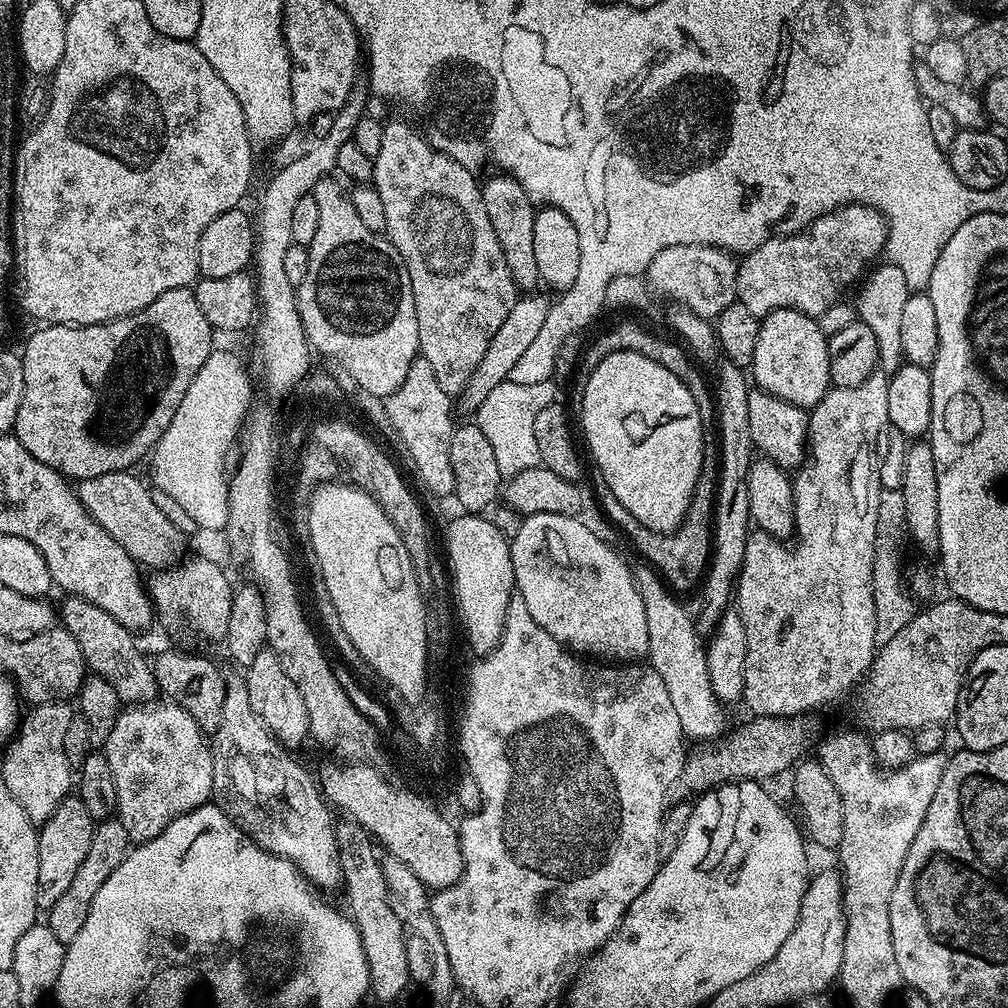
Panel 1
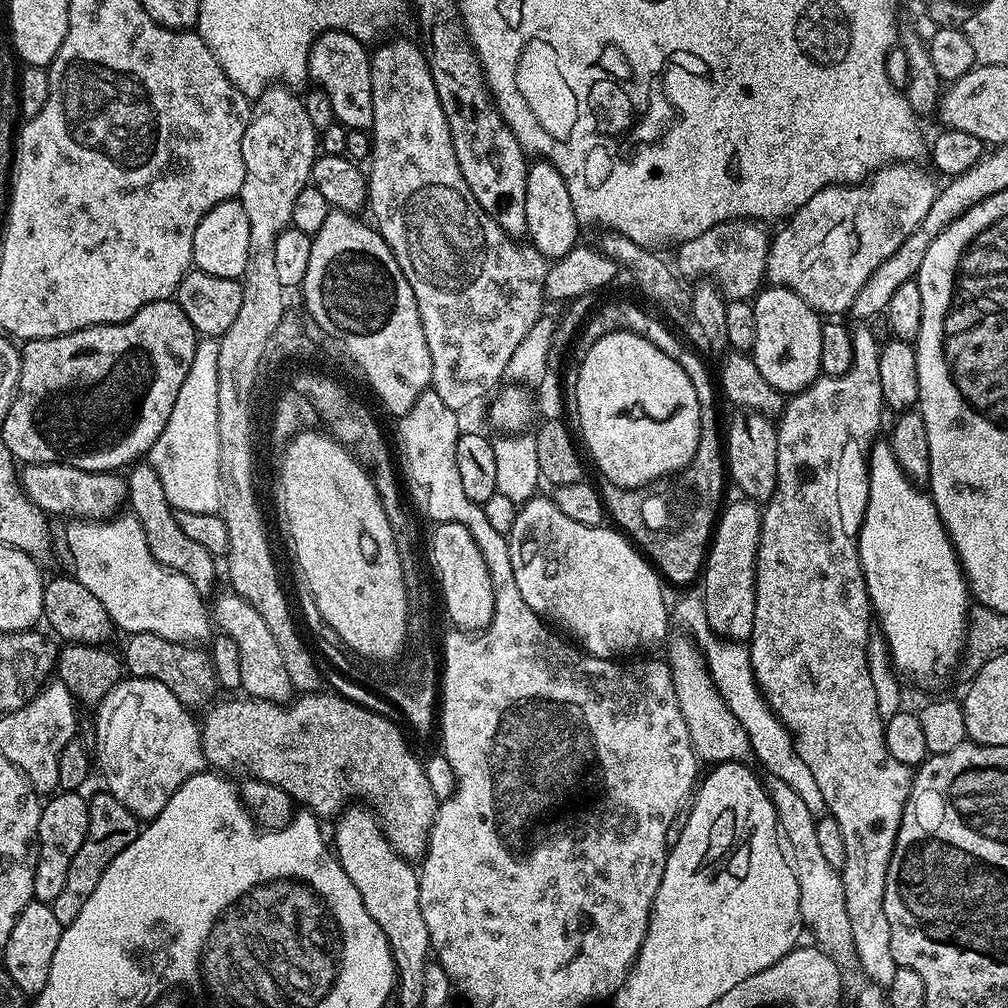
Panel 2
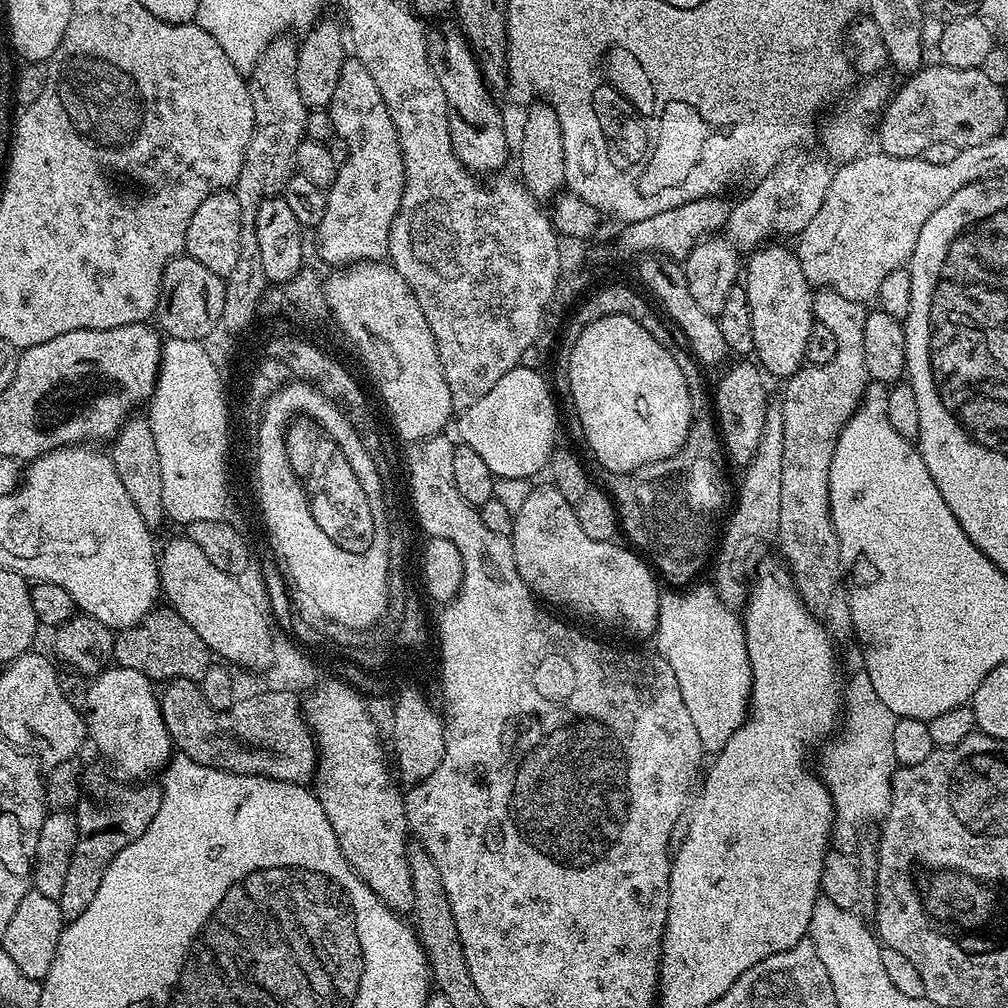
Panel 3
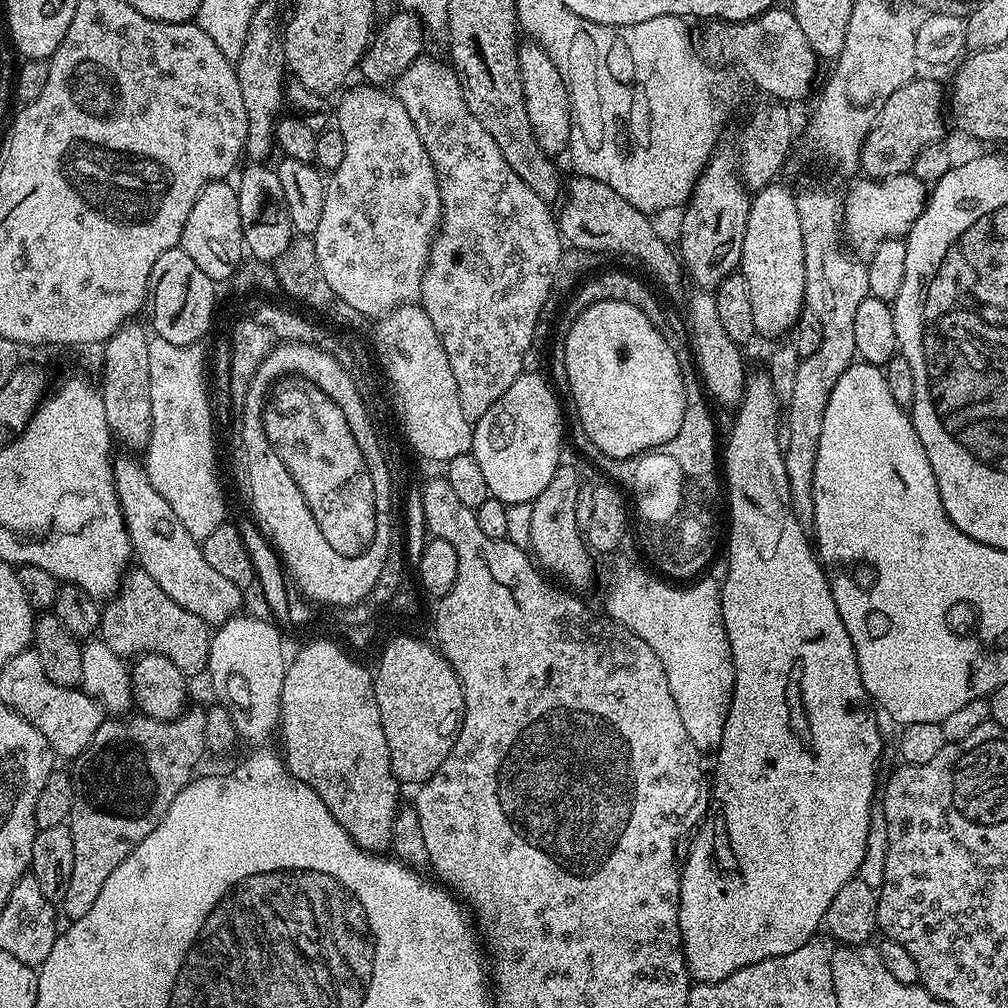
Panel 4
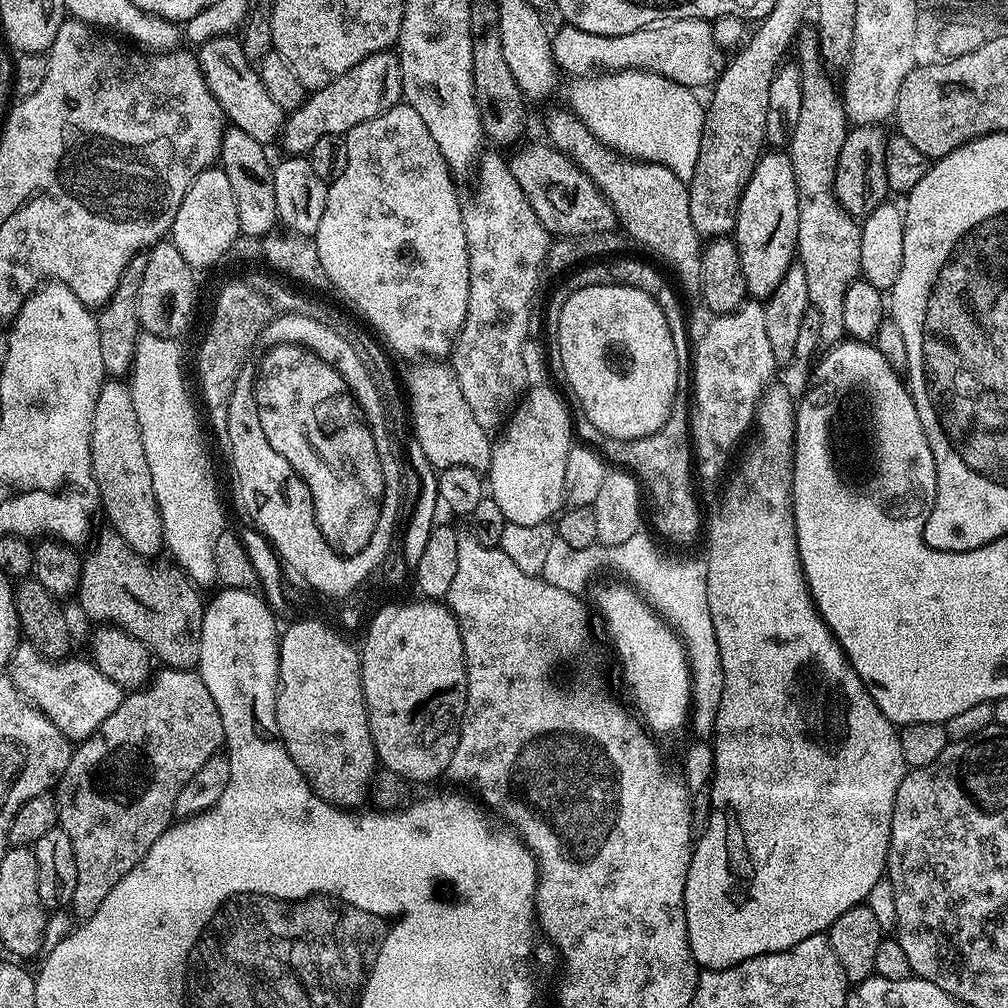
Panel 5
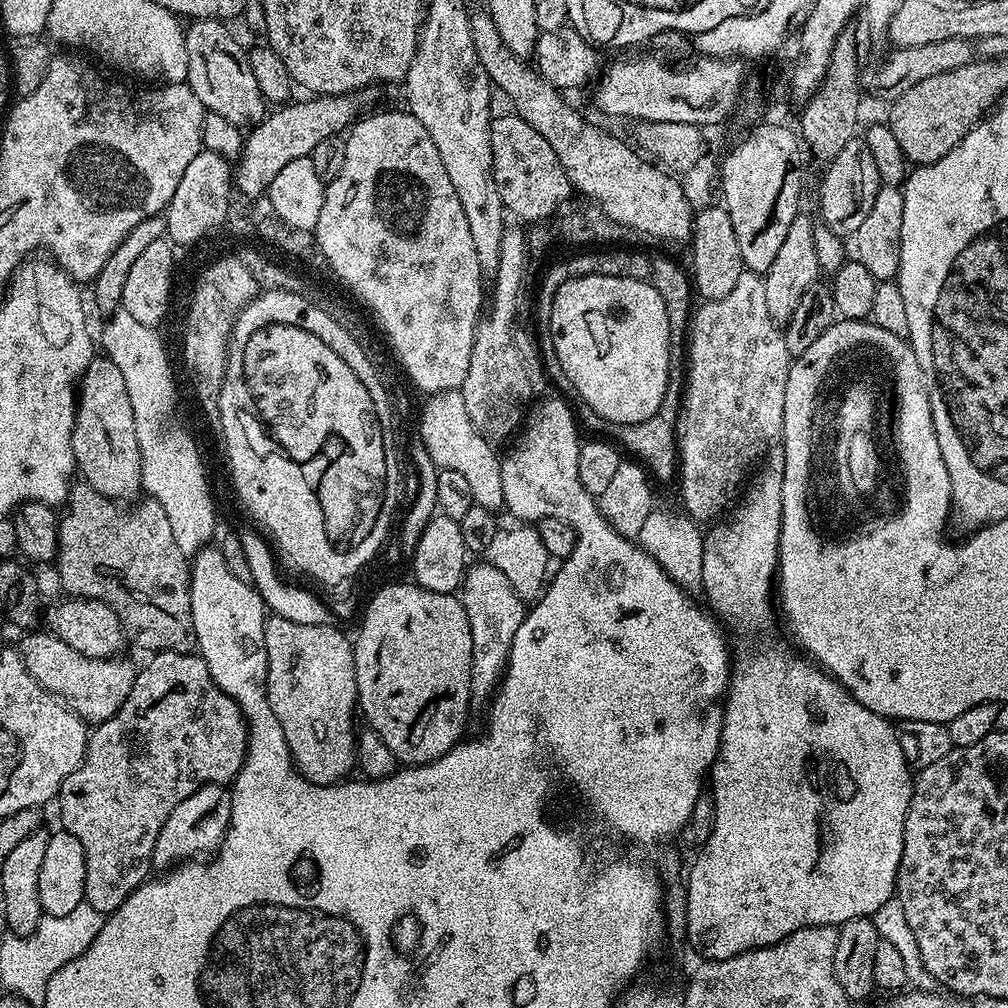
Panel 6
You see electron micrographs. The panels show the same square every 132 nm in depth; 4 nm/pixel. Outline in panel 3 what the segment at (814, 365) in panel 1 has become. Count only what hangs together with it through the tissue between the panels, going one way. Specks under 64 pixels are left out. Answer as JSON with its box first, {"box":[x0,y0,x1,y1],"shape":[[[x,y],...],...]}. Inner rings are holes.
{"box":[742,242,814,378],"shape":[[[769,242],[747,257],[742,283],[746,298],[750,298],[750,310],[754,318],[755,359],[769,377],[787,378],[805,363],[806,342],[814,323],[814,289],[806,274],[802,274],[802,266],[795,251],[791,247],[783,248],[780,244],[783,243]]]}

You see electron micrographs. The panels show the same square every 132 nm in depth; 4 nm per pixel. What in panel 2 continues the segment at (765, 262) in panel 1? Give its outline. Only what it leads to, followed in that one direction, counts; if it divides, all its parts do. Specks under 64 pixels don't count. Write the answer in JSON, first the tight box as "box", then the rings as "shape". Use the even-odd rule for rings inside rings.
{"box":[764,162,938,318],"shape":[[[912,162],[887,164],[859,184],[831,184],[829,188],[818,190],[810,202],[787,217],[783,225],[785,228],[777,236],[775,233],[771,237],[764,270],[767,283],[794,290],[798,298],[805,300],[813,310],[825,317],[836,318],[839,312],[847,313],[854,298],[858,298],[858,292],[862,286],[866,286],[878,266],[882,266],[906,242],[906,238],[914,234],[922,218],[926,218],[930,206],[934,206],[938,191],[937,177],[927,167],[916,167],[920,166]]]}

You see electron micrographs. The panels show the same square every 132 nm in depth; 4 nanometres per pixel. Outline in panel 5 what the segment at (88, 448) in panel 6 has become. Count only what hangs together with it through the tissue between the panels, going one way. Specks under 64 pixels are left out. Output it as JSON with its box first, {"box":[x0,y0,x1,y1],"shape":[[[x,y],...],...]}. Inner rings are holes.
{"box":[92,378,165,558],"shape":[[[108,378],[100,387],[98,402],[92,419],[92,473],[98,486],[102,516],[109,520],[111,531],[116,532],[139,556],[156,558],[165,551],[162,514],[158,510],[158,498],[154,494],[154,482],[150,478],[150,466],[146,462],[146,450],[142,450],[142,430],[138,430],[138,414],[134,410],[131,387],[123,379]]]}

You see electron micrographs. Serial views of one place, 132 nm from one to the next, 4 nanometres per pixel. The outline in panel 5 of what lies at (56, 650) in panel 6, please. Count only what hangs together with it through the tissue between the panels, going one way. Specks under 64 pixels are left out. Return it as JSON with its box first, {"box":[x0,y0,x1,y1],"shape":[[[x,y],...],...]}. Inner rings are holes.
{"box":[6,642,125,742],"shape":[[[27,642],[16,645],[14,654],[8,662],[6,675],[14,682],[14,686],[22,695],[30,701],[69,741],[79,742],[88,736],[93,736],[118,710],[118,706],[124,700],[125,689],[118,686],[118,682],[110,682],[102,670],[98,670],[91,659],[75,660],[47,660],[34,646]]]}

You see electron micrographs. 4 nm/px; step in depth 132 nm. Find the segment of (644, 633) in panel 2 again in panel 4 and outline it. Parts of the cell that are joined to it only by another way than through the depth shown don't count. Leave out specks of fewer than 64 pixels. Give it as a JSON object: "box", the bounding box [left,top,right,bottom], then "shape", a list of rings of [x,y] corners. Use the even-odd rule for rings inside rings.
{"box":[531,466,594,590],"shape":[[[561,466],[556,469],[554,478],[550,478],[546,490],[542,490],[542,494],[538,494],[538,498],[531,503],[531,555],[545,573],[553,577],[561,576],[565,580],[561,581],[572,590],[581,590],[580,588],[586,587],[591,582],[592,559],[594,559],[576,517],[576,503],[581,483],[582,477],[574,469]]]}

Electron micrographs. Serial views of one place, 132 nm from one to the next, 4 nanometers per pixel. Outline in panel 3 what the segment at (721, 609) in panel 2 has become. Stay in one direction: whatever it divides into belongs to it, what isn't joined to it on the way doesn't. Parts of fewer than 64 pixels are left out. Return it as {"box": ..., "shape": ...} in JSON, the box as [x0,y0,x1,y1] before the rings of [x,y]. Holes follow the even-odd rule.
{"box":[714,406,782,610],"shape":[[[770,406],[766,410],[766,423],[762,426],[762,442],[758,442],[758,450],[754,454],[754,458],[749,464],[743,469],[744,477],[740,480],[740,493],[735,493],[734,496],[734,507],[731,509],[730,515],[726,520],[726,527],[722,532],[722,539],[718,544],[718,551],[714,556],[714,564],[716,560],[716,580],[714,579],[714,587],[718,598],[722,598],[722,602],[730,609],[740,610],[743,609],[744,601],[748,599],[748,589],[750,587],[750,581],[754,576],[754,569],[761,560],[765,559],[769,555],[768,543],[777,539],[780,531],[780,503],[782,502],[782,410],[778,406]]]}

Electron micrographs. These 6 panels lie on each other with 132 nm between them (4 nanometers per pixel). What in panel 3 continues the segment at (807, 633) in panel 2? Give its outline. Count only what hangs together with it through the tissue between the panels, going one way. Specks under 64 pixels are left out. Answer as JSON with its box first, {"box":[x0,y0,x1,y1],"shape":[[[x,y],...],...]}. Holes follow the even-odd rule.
{"box":[778,288,870,637],"shape":[[[821,288],[813,295],[812,314],[815,323],[826,326],[834,333],[834,346],[836,347],[834,350],[834,358],[830,358],[830,362],[826,362],[826,366],[818,366],[817,364],[801,366],[793,376],[787,377],[785,384],[788,385],[784,388],[784,401],[779,401],[778,404],[778,407],[782,410],[782,502],[780,503],[780,531],[778,533],[778,545],[780,544],[781,554],[779,553],[779,555],[786,561],[786,567],[792,574],[792,583],[795,584],[804,605],[807,606],[814,615],[819,617],[820,623],[823,624],[829,632],[835,634],[837,637],[846,634],[849,635],[849,633],[852,632],[852,619],[850,618],[848,588],[844,584],[844,567],[840,561],[840,551],[838,550],[838,534],[832,525],[832,511],[830,510],[830,502],[828,501],[828,475],[830,474],[830,462],[834,458],[834,450],[836,449],[840,432],[844,429],[846,422],[851,416],[856,413],[856,409],[860,407],[870,383],[868,370],[866,368],[866,353],[864,352],[864,331],[866,330],[866,318],[868,317],[868,313],[869,309],[865,307],[861,301],[842,298],[842,294],[832,292],[829,288]]]}

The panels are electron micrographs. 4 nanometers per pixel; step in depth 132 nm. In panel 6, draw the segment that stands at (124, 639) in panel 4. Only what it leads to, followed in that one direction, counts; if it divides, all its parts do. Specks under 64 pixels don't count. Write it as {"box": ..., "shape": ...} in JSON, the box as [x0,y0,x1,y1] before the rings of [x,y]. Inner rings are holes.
{"box":[54,482,196,653],"shape":[[[83,482],[71,489],[67,508],[68,513],[59,517],[58,550],[54,561],[65,593],[72,598],[106,602],[106,606],[118,614],[125,637],[140,648],[149,648],[149,653],[193,651],[196,635],[190,606],[190,560],[178,550],[178,542],[174,542],[174,530],[170,530],[166,510],[151,498],[141,499],[131,507],[121,506]]]}

